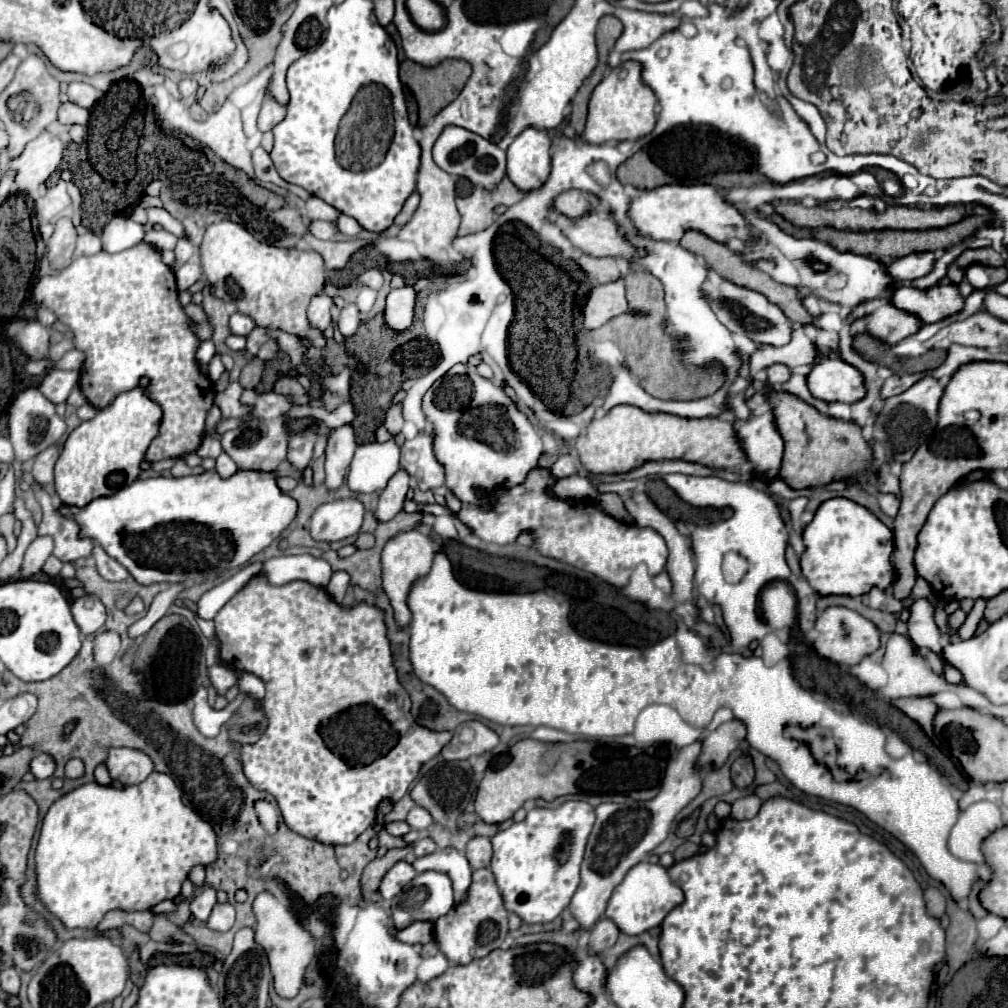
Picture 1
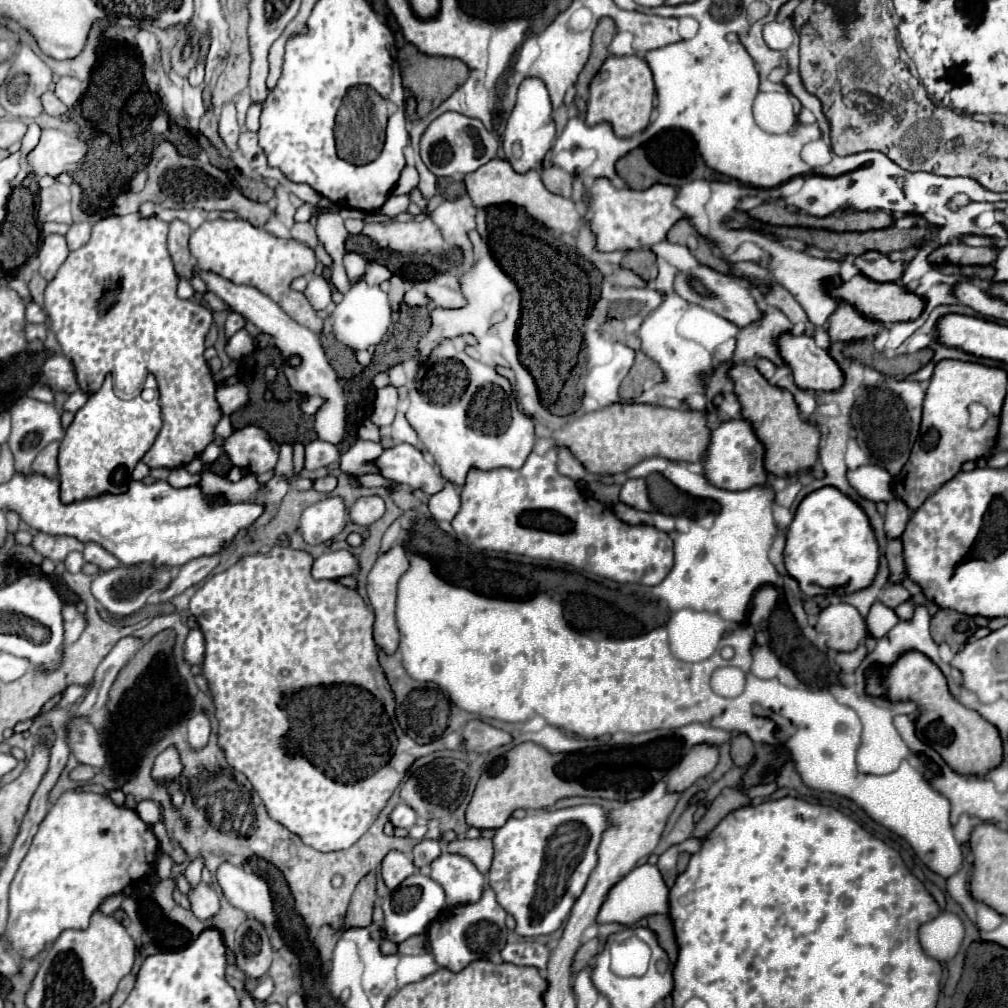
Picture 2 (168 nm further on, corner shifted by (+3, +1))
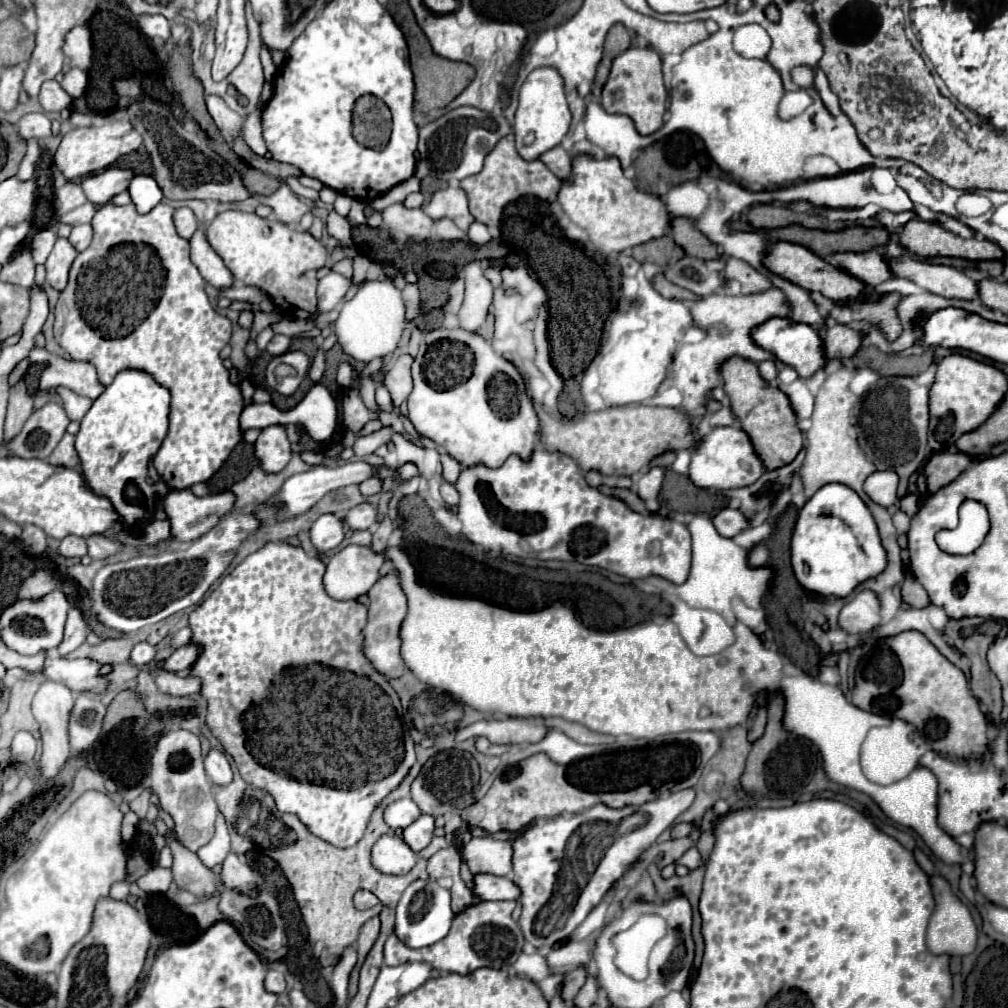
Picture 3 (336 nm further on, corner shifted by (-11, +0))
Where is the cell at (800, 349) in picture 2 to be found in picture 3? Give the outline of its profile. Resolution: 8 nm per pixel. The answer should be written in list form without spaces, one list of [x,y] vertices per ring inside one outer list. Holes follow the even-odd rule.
[[[773,317],[773,319],[769,319],[763,325],[759,325],[759,327],[753,329],[753,341],[759,347],[775,353],[775,357],[779,361],[783,361],[785,365],[791,365],[799,373],[801,379],[813,377],[817,371],[825,369],[825,365],[829,363],[827,357],[825,357],[821,335],[811,325],[805,325],[805,323],[795,323],[791,319]]]

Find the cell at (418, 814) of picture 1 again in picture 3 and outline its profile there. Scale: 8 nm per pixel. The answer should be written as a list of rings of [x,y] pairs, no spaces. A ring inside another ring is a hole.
[[[399,799],[385,809],[385,821],[391,829],[405,829],[421,815],[421,809],[411,799]]]

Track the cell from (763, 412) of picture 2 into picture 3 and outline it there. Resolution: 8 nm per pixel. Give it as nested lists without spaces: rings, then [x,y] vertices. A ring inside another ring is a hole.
[[[731,357],[723,365],[721,375],[723,375],[723,389],[731,399],[733,413],[741,421],[741,429],[751,437],[763,465],[767,469],[779,469],[791,463],[803,449],[803,433],[797,427],[797,415],[789,403],[789,397],[781,389],[771,387],[759,375],[759,367],[743,357]]]

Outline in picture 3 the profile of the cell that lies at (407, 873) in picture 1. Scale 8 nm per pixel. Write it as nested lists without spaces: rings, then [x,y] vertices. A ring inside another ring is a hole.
[[[385,835],[373,847],[373,865],[381,873],[389,875],[405,875],[417,863],[417,855],[399,835]]]

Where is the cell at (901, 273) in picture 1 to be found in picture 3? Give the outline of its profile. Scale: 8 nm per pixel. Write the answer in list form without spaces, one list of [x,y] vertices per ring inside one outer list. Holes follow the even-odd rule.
[[[877,251],[841,253],[841,255],[835,255],[835,259],[839,261],[839,267],[843,267],[847,273],[851,273],[853,277],[861,279],[867,285],[879,285],[895,277],[887,261]]]

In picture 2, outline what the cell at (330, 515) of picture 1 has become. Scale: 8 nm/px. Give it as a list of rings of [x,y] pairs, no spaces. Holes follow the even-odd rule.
[[[325,498],[305,508],[299,524],[299,532],[303,540],[311,546],[317,546],[335,538],[349,520],[345,512],[347,512],[347,506],[341,498]]]

